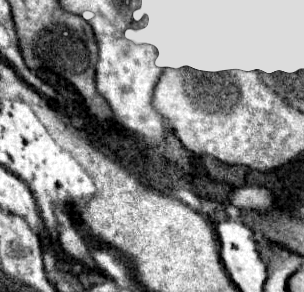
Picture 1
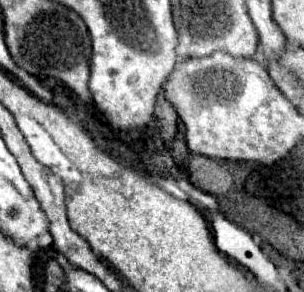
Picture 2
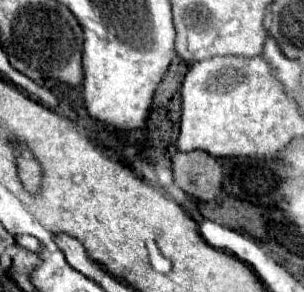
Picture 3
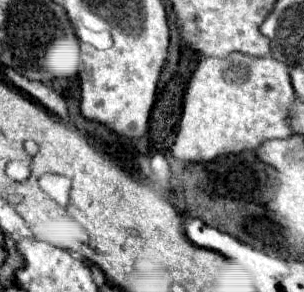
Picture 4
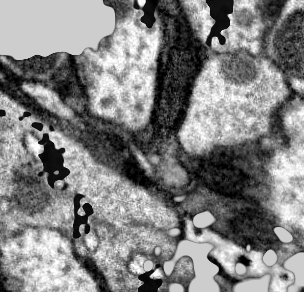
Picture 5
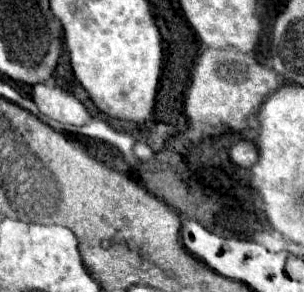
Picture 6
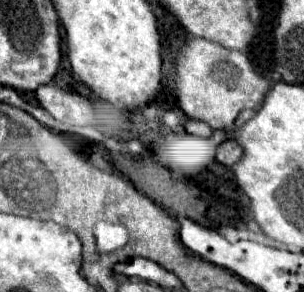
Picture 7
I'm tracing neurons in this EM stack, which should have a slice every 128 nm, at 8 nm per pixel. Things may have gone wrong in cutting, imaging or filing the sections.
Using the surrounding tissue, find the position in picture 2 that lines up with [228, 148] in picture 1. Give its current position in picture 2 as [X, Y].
[228, 148]

